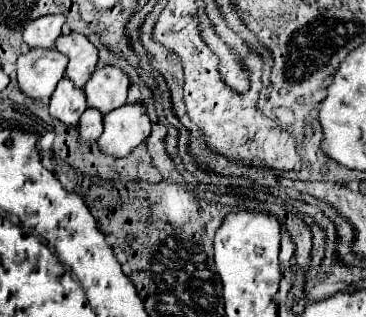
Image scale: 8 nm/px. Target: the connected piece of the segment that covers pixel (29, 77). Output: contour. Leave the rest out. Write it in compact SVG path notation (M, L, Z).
M29 49L17 59L17 81L23 95L49 99L63 79L67 57L57 49Z

